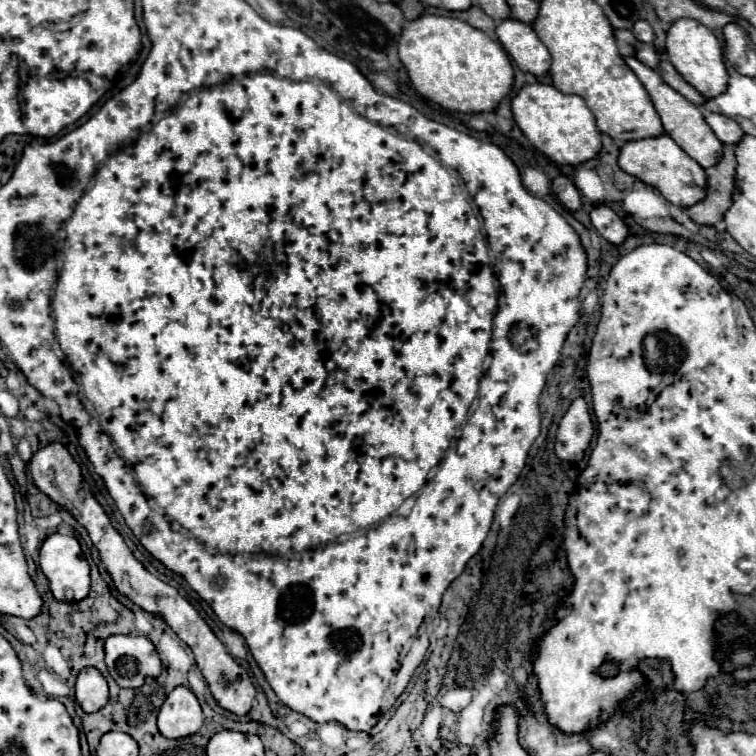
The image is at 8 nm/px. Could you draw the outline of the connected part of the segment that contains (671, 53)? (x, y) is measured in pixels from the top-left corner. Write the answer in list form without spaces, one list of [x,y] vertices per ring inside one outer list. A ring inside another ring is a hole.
[[[693,19],[675,21],[667,31],[665,51],[667,51],[667,57],[673,63],[673,67],[681,73],[681,77],[689,85],[693,85],[703,97],[707,97],[707,99],[717,97],[719,93],[725,91],[729,75],[727,75],[725,63],[723,63],[723,51],[721,51],[717,37],[709,29],[705,29],[705,25],[701,25],[699,21],[693,21]]]

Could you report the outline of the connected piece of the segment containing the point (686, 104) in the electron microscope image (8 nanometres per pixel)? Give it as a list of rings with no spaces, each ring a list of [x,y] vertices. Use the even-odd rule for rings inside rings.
[[[623,57],[623,59],[625,59],[625,63],[631,67],[631,71],[639,77],[639,81],[643,83],[643,87],[647,89],[647,93],[649,93],[649,97],[651,97],[651,101],[653,101],[653,107],[655,107],[655,111],[659,113],[661,121],[663,121],[665,133],[667,133],[669,137],[673,137],[673,141],[675,141],[689,157],[693,157],[701,167],[711,167],[711,165],[715,165],[715,163],[721,159],[721,147],[723,147],[723,143],[717,139],[717,135],[715,135],[715,133],[709,129],[709,125],[705,123],[701,109],[699,109],[695,103],[691,103],[689,99],[685,99],[683,95],[679,95],[675,89],[671,89],[671,87],[661,79],[659,71],[643,65],[643,63],[641,63],[639,59],[635,59],[635,57]]]

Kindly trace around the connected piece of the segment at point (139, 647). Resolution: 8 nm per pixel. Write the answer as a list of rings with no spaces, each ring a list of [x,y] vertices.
[[[111,635],[105,639],[105,665],[117,685],[137,689],[145,677],[159,677],[161,661],[143,635]]]

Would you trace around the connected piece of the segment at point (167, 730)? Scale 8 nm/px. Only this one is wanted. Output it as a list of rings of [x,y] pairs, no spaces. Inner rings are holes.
[[[187,687],[173,689],[157,715],[159,733],[167,739],[189,737],[203,725],[203,711],[197,697]]]

